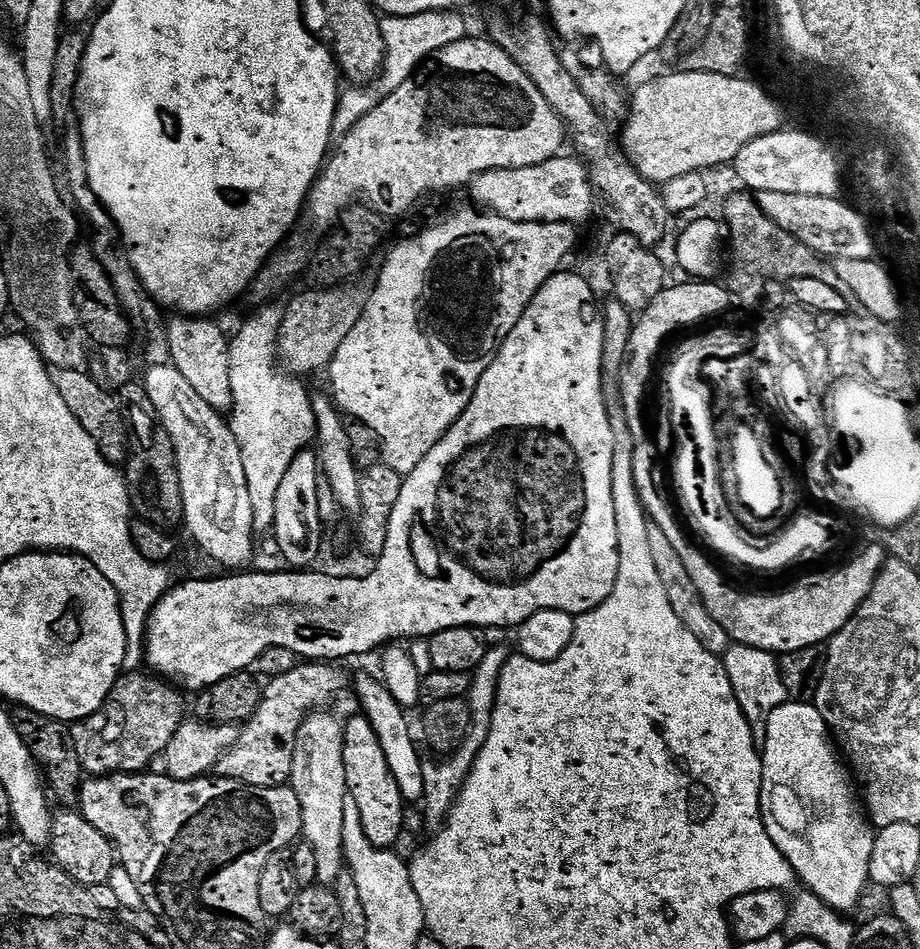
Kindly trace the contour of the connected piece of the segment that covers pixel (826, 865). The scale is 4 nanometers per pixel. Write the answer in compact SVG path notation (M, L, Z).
M789 702L778 706L774 714L770 714L767 722L768 729L762 740L762 759L764 761L764 781L762 782L762 798L760 799L760 812L764 816L764 825L778 850L790 862L790 866L795 870L799 883L807 891L812 892L823 904L829 904L835 912L849 914L860 904L860 899L864 896L864 887L869 887L870 873L872 870L872 855L876 845L876 832L861 797L858 795L857 785L854 783L853 773L849 765L842 759L837 745L830 739L830 729L828 723L822 718L822 714L816 709L815 703L812 702Z

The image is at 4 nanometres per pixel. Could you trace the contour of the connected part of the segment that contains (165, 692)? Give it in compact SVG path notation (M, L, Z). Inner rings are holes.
M132 670L121 675L116 685L110 690L106 702L97 712L90 714L85 720L77 720L71 725L72 737L76 740L76 749L80 765L89 777L111 776L114 772L143 772L153 760L163 757L170 738L174 738L174 730L186 719L184 700L181 689L156 674L143 676L143 671Z

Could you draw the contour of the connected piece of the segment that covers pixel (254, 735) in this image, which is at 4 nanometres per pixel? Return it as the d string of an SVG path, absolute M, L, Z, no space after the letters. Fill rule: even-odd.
M300 662L297 663L296 668L290 670L288 674L282 674L281 677L274 677L272 679L269 679L262 688L263 699L261 699L260 702L260 709L258 709L256 713L254 713L251 720L247 721L246 727L243 729L243 731L241 731L238 742L234 742L234 746L230 746L230 750L226 750L226 754L220 761L217 762L214 769L215 775L225 776L226 778L230 778L231 780L237 780L238 782L242 782L246 786L254 786L255 788L285 787L285 785L287 785L292 779L292 767L294 766L294 746L296 745L296 739L298 738L298 730L302 726L302 722L307 716L312 715L312 713L314 712L331 709L333 707L331 704L335 702L336 695L338 695L339 692L347 686L347 684L349 687L350 680L347 680L347 678L344 677L344 672L340 668L343 667L337 666L335 663L332 662Z

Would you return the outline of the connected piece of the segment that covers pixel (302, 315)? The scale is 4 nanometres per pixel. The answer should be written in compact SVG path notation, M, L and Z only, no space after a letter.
M356 282L311 291L294 297L284 308L284 321L278 341L278 360L292 374L327 369L334 354L338 354L338 346L342 346L346 334L350 334L350 330L354 330L354 326L362 318L370 295L367 287L359 288Z

